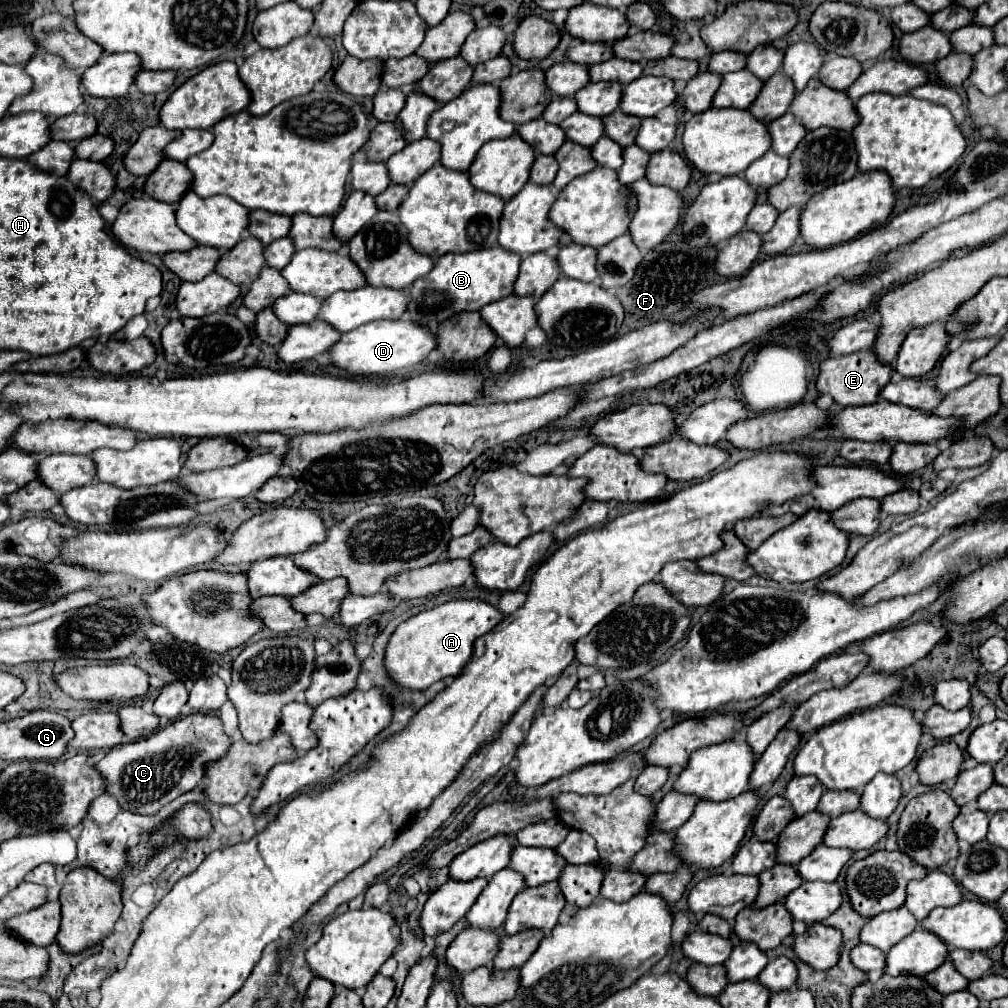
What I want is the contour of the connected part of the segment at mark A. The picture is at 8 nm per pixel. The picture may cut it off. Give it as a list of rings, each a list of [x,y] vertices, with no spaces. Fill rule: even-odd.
[[[457,598],[433,606],[431,610],[423,610],[417,616],[399,624],[393,632],[385,652],[387,674],[397,684],[411,690],[425,690],[437,680],[457,676],[471,660],[475,640],[491,632],[503,618],[505,614],[499,608],[475,598]]]

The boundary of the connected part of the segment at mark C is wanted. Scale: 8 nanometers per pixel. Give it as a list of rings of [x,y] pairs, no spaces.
[[[193,712],[147,738],[111,748],[97,764],[97,770],[107,780],[107,792],[119,800],[121,808],[153,814],[177,796],[193,790],[201,782],[207,764],[223,758],[229,746],[231,736],[225,732],[219,716]]]

